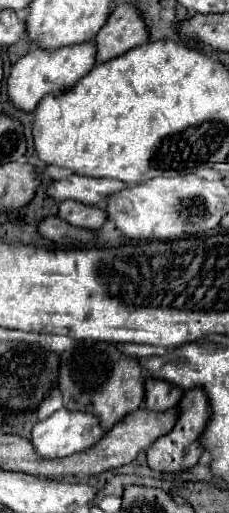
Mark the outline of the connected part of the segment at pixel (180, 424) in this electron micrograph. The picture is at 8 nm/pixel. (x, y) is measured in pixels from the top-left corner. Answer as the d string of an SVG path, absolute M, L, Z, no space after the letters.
M201 389L187 391L179 403L179 419L177 419L175 427L167 435L163 435L155 443L151 443L151 447L147 449L147 465L159 473L177 473L177 471L195 467L203 453L203 447L199 445L199 435L201 435L207 419L209 419L209 407L207 407L205 393Z

